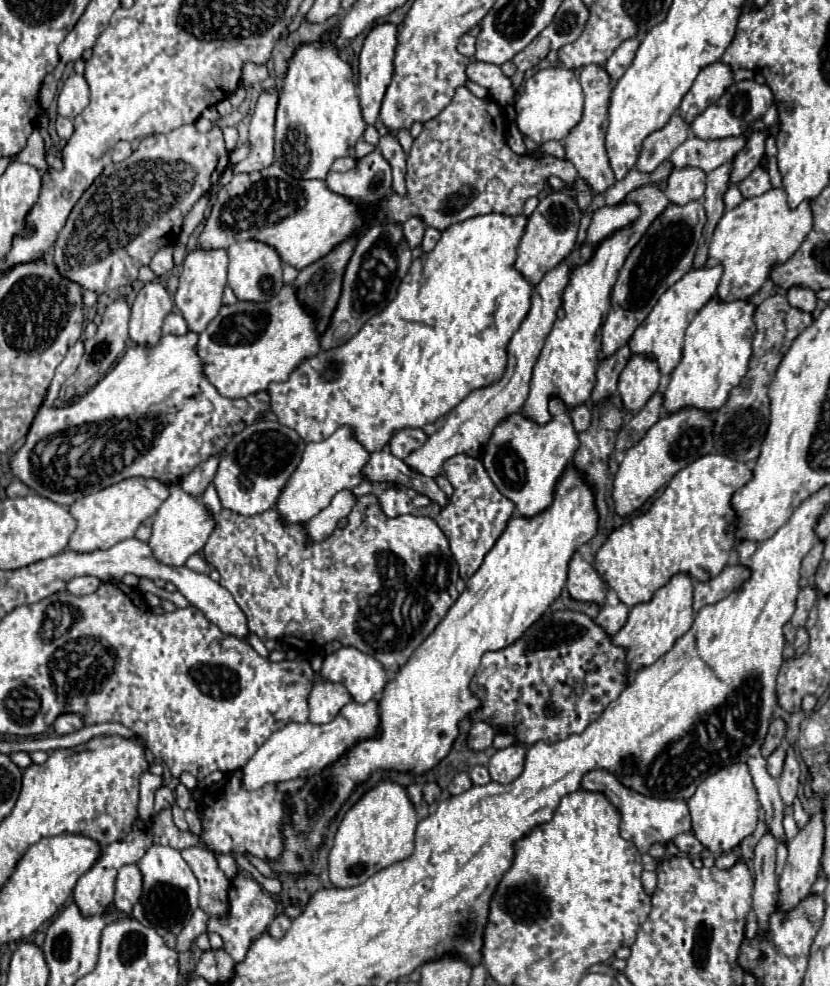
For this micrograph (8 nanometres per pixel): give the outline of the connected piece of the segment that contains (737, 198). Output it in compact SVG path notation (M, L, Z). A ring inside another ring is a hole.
M731 185L723 199L725 199L725 209L727 209L727 211L729 211L729 209L735 209L735 207L737 207L737 205L741 205L741 201L743 201L743 197L741 197L741 193L739 193L737 185Z

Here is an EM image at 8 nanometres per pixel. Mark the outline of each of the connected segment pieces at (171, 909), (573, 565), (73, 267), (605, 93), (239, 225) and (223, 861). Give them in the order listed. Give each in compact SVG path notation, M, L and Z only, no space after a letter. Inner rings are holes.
M151 845L143 855L143 859L137 863L137 867L143 873L143 895L133 907L133 917L141 921L145 927L155 929L159 935L165 933L179 935L181 929L189 923L193 911L197 909L199 899L199 885L189 865L183 861L177 849Z
M573 553L569 563L569 577L567 577L567 589L573 599L577 601L591 601L591 603L603 603L607 597L607 587L597 575L595 567L587 563L581 553Z
M183 125L165 135L145 137L131 157L105 167L73 207L53 251L53 263L59 275L77 283L81 289L95 291L97 295L133 283L139 267L149 265L159 247L173 245L177 241L189 209L213 187L213 171L225 169L227 163L229 155L218 126L202 133L195 129L195 125Z
M599 65L583 67L579 81L581 81L581 87L583 87L583 93L585 93L583 119L577 127L571 129L571 133L565 137L563 143L565 143L567 159L575 165L579 175L585 177L585 181L593 189L593 193L599 195L599 193L605 193L611 185L615 185L615 175L609 167L609 159L607 159L607 153L605 153L605 125L607 125L611 81L609 81L609 75L605 73L605 69L599 67Z
M271 165L267 169L261 169L257 173L237 173L229 185L225 185L219 195L217 203L205 223L203 233L199 235L199 247L205 251L211 249L229 249L229 245L243 241L243 239L255 239L261 243L271 245L283 263L303 269L329 253L337 243L341 243L345 237L351 237L353 233L361 233L367 225L363 223L363 217L357 209L357 205L349 205L345 197L337 197L337 193L329 191L325 181L297 181L281 171L279 165Z
M213 853L213 855L215 855L215 859L217 859L221 871L227 875L227 879L233 879L235 873L237 873L237 865L235 865L233 857L231 857L231 855L223 855L223 853Z

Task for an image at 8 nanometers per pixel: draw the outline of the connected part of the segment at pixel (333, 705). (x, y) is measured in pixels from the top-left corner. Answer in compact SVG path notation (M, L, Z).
M317 677L315 685L313 685L313 691L309 695L309 711L311 711L309 721L317 723L317 725L329 723L351 701L353 699L343 685L327 683L327 681L321 681Z

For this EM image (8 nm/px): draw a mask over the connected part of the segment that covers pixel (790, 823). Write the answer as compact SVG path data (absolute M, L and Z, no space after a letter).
M787 807L785 809L785 817L783 817L783 827L785 827L785 835L787 835L787 841L791 841L795 835L797 835L797 825L795 825L795 819L793 819L793 809Z

